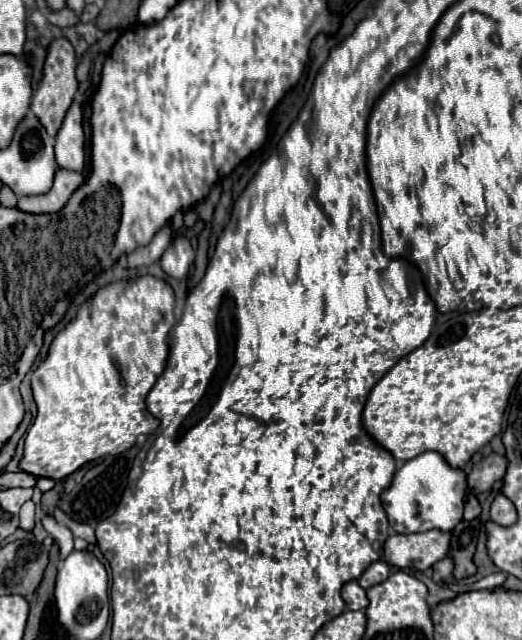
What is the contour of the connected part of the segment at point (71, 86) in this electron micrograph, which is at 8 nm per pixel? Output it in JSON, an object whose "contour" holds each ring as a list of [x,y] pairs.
{"contour":[[[55,39],[49,47],[47,59],[45,59],[45,75],[43,81],[39,85],[39,89],[33,93],[33,101],[31,101],[31,111],[37,115],[37,119],[43,123],[43,127],[47,129],[47,133],[51,137],[55,137],[55,133],[59,131],[63,117],[73,101],[73,95],[77,91],[77,79],[75,79],[75,67],[77,67],[77,59],[75,59],[75,51],[73,45],[67,39]]]}

